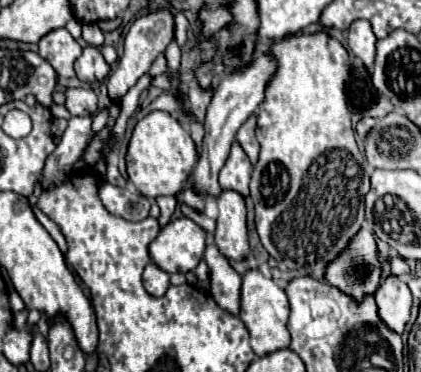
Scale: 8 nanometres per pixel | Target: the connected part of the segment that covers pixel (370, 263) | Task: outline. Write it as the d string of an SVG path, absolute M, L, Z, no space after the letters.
M361 229L351 243L327 265L325 269L325 281L339 289L341 293L349 295L353 301L361 303L367 295L375 295L375 291L379 289L383 277L381 277L381 263L379 263L379 251L377 251L377 241L375 235L367 229Z

